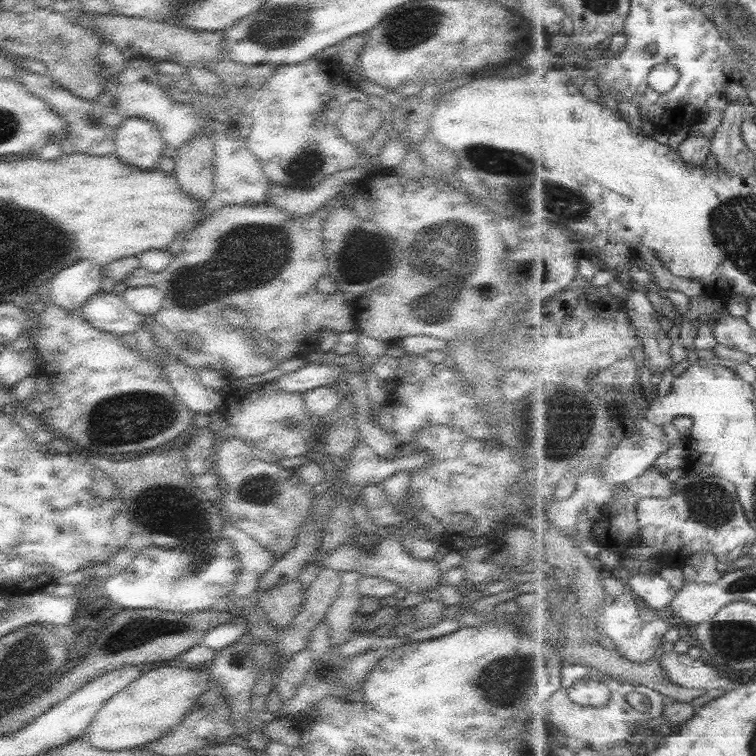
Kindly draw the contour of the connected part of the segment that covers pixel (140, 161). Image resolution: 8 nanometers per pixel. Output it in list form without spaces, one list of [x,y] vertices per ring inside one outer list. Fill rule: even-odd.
[[[124,117],[114,139],[114,148],[113,154],[119,162],[139,170],[151,170],[159,166],[165,146],[159,130],[149,120]]]

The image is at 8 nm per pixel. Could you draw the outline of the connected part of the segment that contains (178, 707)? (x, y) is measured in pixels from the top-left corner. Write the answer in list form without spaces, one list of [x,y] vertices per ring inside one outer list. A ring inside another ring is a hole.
[[[209,665],[201,668],[157,666],[141,673],[127,686],[118,690],[95,713],[83,736],[95,748],[118,751],[143,747],[169,734],[193,708],[201,692],[208,689]]]

